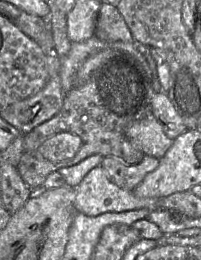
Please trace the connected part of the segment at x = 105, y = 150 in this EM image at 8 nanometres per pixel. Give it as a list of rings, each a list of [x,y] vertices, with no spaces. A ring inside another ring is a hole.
[[[111,51],[115,54],[107,60],[100,69],[96,69],[90,78],[83,85],[72,86],[65,96],[61,109],[49,120],[39,124],[32,131],[24,136],[24,153],[17,165],[17,170],[23,181],[36,193],[43,186],[46,177],[61,168],[69,167],[78,164],[85,158],[100,154],[101,156],[116,156],[121,158],[127,164],[139,163],[145,154],[135,148],[125,135],[127,125],[137,119],[144,117],[151,111],[151,101],[157,93],[153,88],[151,71],[146,72],[141,62],[132,55],[122,51]],[[70,132],[77,134],[81,138],[81,146],[78,152],[70,159],[51,162],[43,158],[37,151],[38,147],[49,137],[61,133]]]

